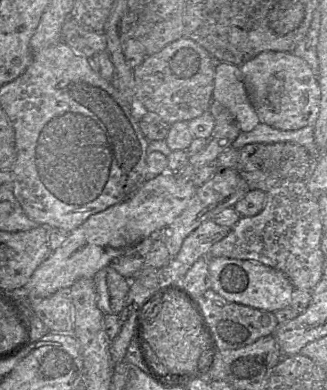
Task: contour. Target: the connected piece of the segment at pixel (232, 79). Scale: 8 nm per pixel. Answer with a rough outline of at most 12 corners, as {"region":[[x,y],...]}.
{"region":[[217,64],[213,101],[241,132],[261,123],[241,66]]}

